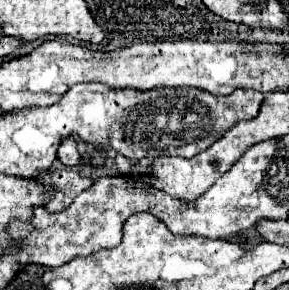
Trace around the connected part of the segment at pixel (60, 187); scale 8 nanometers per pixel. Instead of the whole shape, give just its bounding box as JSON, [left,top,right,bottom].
[35,169,93,213]

